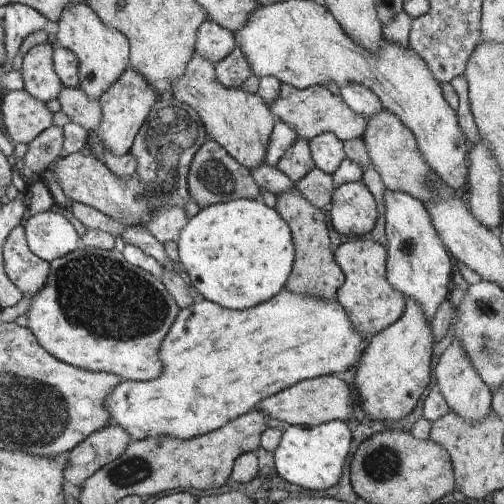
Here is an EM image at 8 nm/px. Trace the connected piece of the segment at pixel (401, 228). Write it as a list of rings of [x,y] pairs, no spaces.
[[[400,190],[384,192],[387,245],[387,280],[405,298],[414,298],[432,321],[438,306],[449,298],[453,280],[452,256],[444,246],[425,203]]]

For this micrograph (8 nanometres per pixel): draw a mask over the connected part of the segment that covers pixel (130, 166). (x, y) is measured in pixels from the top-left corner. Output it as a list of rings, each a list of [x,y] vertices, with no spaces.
[[[130,65],[123,76],[99,98],[102,122],[96,133],[104,146],[106,166],[110,167],[120,178],[136,174],[138,162],[130,150],[135,144],[139,130],[146,124],[151,110],[155,108],[160,97],[160,92],[135,67]]]

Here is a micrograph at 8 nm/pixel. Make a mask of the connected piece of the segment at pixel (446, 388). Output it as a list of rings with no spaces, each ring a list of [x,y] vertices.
[[[460,340],[452,341],[440,356],[435,368],[436,382],[438,382],[436,386],[452,411],[460,414],[468,422],[478,422],[480,418],[486,418],[490,414],[493,408],[491,388],[478,374],[478,370],[472,366],[472,360],[468,358],[468,352],[464,350],[464,346],[460,346]]]

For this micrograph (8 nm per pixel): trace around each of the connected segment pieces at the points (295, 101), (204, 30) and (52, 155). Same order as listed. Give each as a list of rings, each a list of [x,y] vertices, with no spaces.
[[[282,83],[280,96],[270,104],[277,121],[286,122],[290,128],[296,130],[296,136],[304,140],[312,140],[319,134],[332,133],[341,141],[348,141],[363,136],[367,118],[358,114],[344,102],[338,94],[333,94],[325,86],[311,86],[299,89],[295,86]]]
[[[208,18],[199,29],[195,55],[210,59],[218,66],[219,62],[224,60],[235,47],[236,40],[233,32]]]
[[[56,125],[44,130],[34,141],[28,143],[28,152],[22,157],[20,174],[26,178],[32,178],[36,174],[42,177],[48,166],[54,165],[54,162],[64,154],[65,140],[65,131],[62,127]]]

